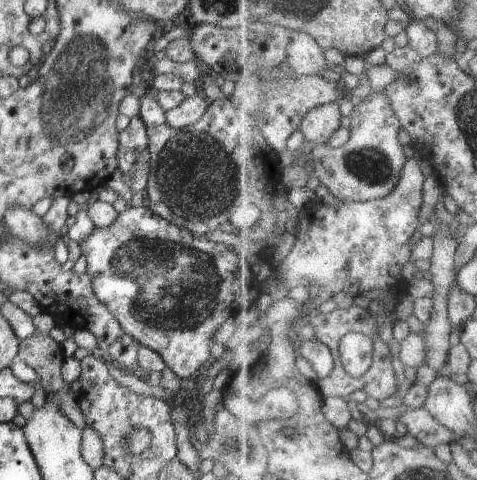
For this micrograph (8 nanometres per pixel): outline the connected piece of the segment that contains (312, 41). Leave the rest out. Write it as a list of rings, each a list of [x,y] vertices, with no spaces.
[[[293,30],[292,44],[289,44],[288,64],[298,75],[318,74],[321,75],[324,70],[331,65],[326,60],[326,49],[318,42],[318,39],[312,34]]]

